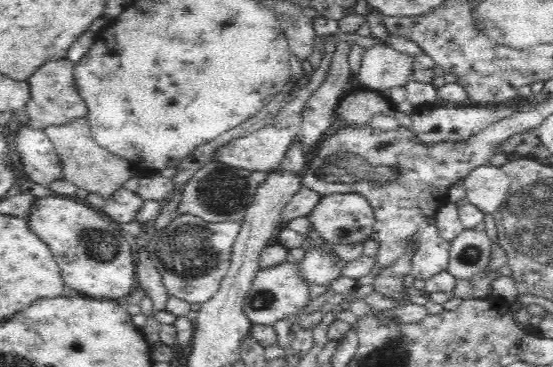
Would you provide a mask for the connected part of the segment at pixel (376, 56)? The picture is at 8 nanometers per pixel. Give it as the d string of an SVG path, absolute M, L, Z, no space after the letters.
M384 43L365 49L359 81L371 91L389 90L403 87L414 70L414 58L398 52Z

